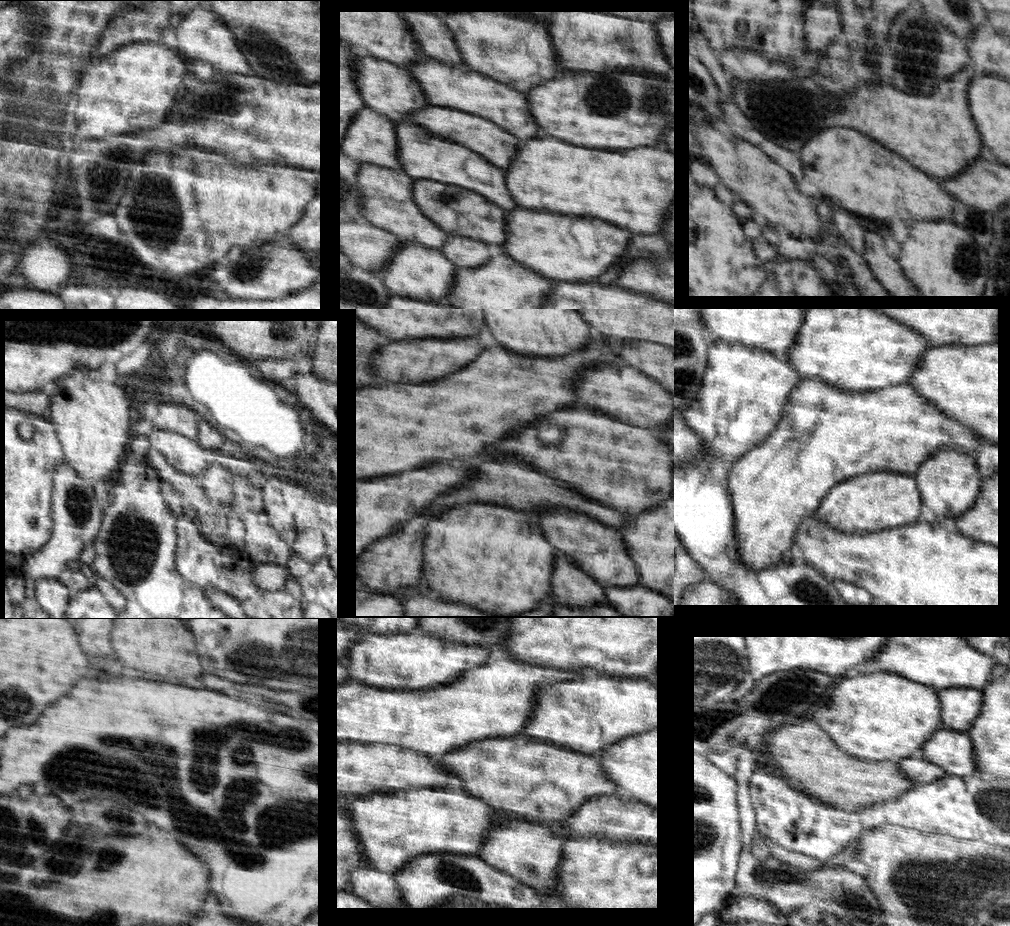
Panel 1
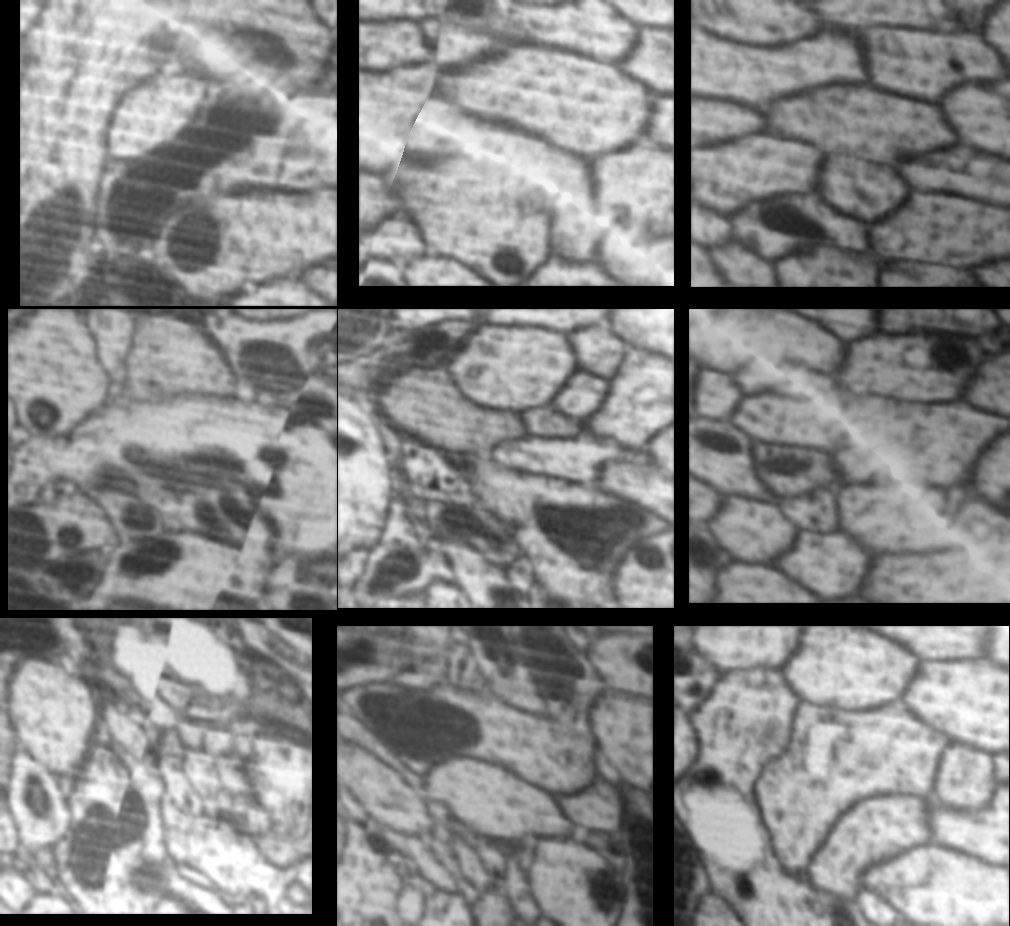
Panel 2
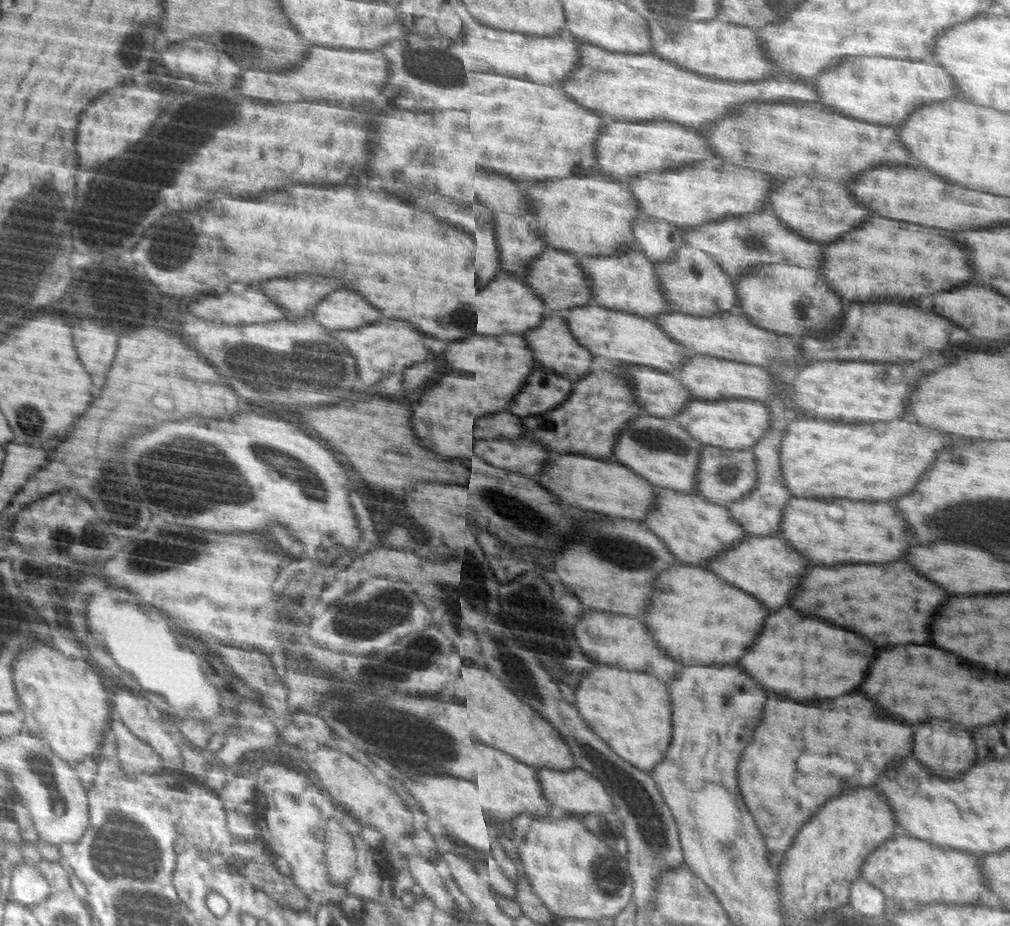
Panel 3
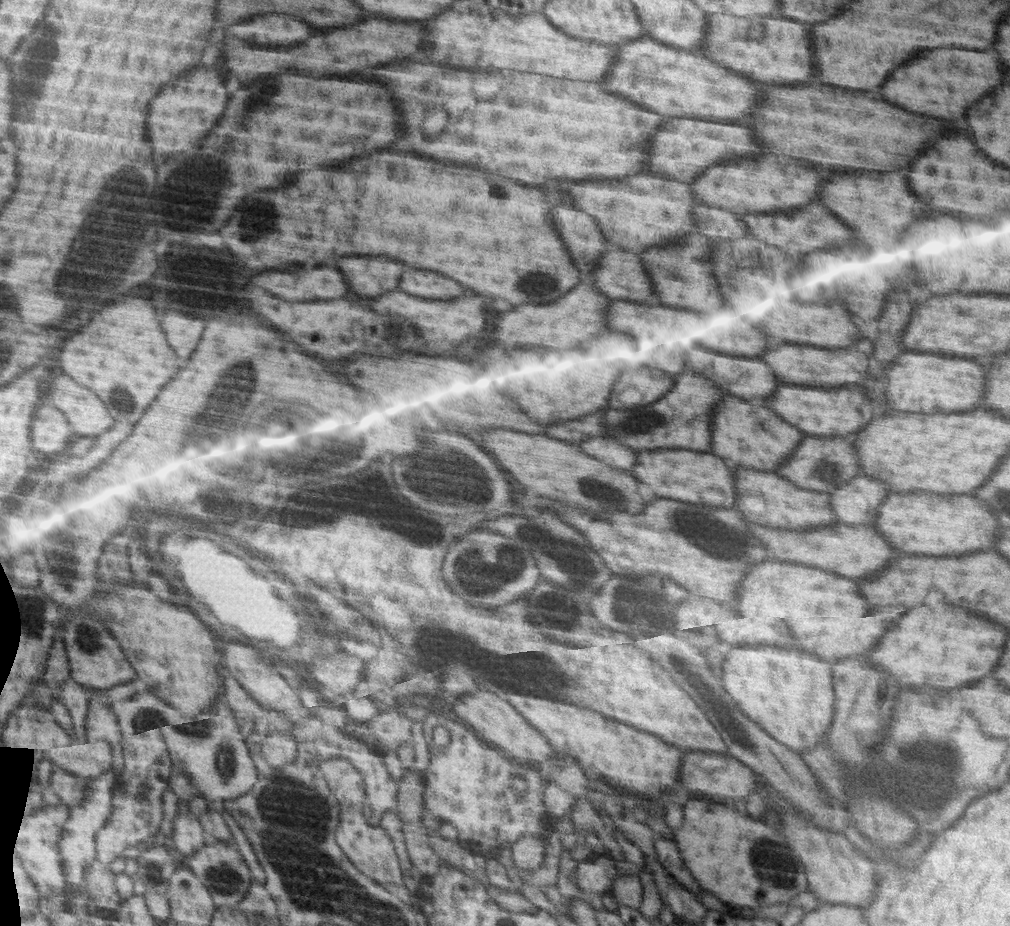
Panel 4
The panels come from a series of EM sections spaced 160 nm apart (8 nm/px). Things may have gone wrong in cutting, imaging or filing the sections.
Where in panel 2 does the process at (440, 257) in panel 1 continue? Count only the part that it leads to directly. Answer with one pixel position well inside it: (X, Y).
(755, 531)

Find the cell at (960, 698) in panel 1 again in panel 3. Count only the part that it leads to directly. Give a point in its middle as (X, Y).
(556, 350)

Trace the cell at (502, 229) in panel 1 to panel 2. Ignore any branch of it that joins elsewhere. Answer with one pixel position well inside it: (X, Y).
(788, 470)

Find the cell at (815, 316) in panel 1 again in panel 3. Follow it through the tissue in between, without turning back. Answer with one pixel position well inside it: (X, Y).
(798, 657)

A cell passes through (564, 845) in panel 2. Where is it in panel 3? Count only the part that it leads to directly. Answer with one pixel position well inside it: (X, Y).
(578, 876)

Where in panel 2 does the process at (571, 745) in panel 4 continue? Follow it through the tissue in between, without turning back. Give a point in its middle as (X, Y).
(493, 800)

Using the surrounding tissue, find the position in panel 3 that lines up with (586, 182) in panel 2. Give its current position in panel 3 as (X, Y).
(566, 209)

